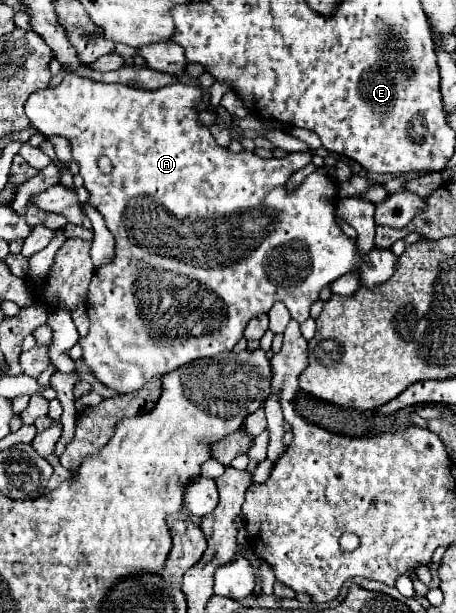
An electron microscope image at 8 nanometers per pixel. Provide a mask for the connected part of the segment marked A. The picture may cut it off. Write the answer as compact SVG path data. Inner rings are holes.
M69 73L63 77L63 81L57 87L53 87L53 89L47 87L47 89L41 89L37 93L31 93L27 103L25 103L27 117L43 135L47 135L47 137L61 135L61 137L67 137L71 141L73 159L79 163L79 167L81 167L79 173L85 179L85 189L91 193L89 203L97 207L97 211L105 219L107 229L115 237L115 257L109 263L97 267L95 275L91 279L89 297L87 297L89 333L79 339L79 345L83 347L83 363L93 371L97 381L101 381L105 387L109 387L121 395L135 393L153 377L167 375L167 373L171 373L171 371L175 371L175 369L179 369L179 367L183 367L195 359L215 357L219 353L231 351L233 345L243 337L243 331L245 331L245 325L249 323L249 319L253 319L261 313L267 313L275 301L285 303L291 317L295 321L303 323L309 317L309 307L313 305L313 301L319 299L319 291L325 285L331 285L341 275L349 273L351 269L357 269L361 273L361 283L367 287L373 287L373 285L387 281L395 271L397 257L387 249L373 249L365 261L357 255L355 241L345 237L345 233L341 231L341 227L335 221L337 185L325 173L323 167L315 169L303 181L303 185L297 191L293 191L293 193L285 191L287 177L311 161L309 153L289 153L283 159L275 159L275 157L263 159L263 157L249 153L249 151L233 153L227 147L221 147L213 139L209 129L197 121L195 103L201 101L201 95L203 93L199 87L183 85L183 83L167 85L165 89L157 89L157 91L143 91L143 89L133 89L133 87L117 85L117 83L101 83L101 81L93 81L93 79L79 77L75 73ZM101 155L107 155L113 163L113 171L109 175L103 175L97 167L97 159Z

